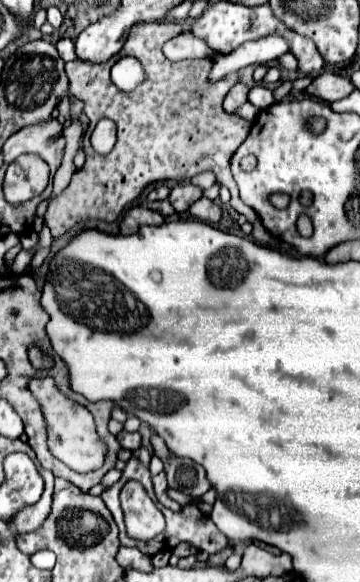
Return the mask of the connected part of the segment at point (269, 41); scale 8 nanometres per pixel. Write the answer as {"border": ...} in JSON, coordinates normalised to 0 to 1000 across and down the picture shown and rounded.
{"border":[[[739,60],[717,70],[689,70],[650,84],[633,95],[606,95],[583,125],[583,136],[600,139],[617,129],[678,119],[683,112],[744,112],[767,108],[789,91],[806,88],[806,74],[783,60]]]}

